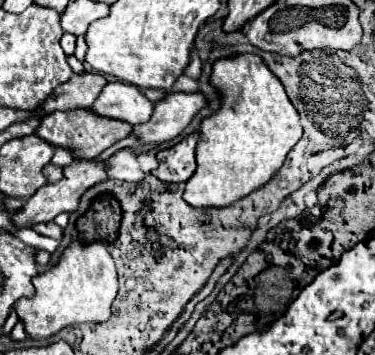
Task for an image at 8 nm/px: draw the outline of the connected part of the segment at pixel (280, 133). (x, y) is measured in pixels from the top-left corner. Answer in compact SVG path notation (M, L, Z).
M240 54L236 58L218 60L212 70L212 84L222 90L224 100L220 112L202 122L200 142L198 134L190 134L180 144L160 150L156 154L158 168L152 170L156 178L176 184L186 182L196 172L196 176L186 182L184 200L198 210L224 208L250 196L256 188L264 188L302 138L298 110L286 96L282 82L268 70L260 56Z

